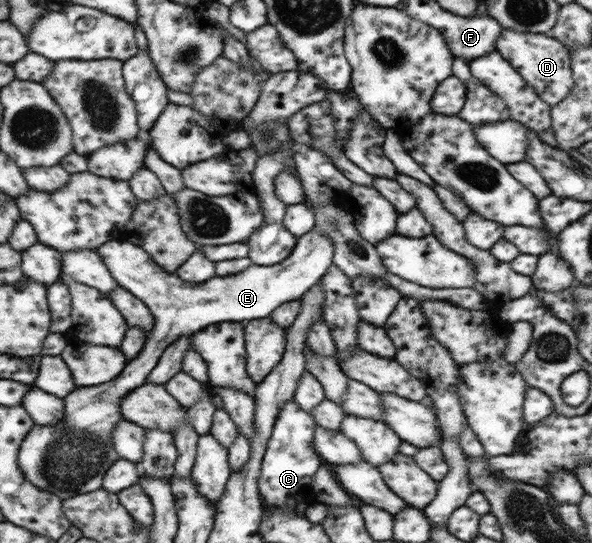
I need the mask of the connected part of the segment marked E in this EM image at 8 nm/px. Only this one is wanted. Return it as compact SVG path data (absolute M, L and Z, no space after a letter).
M313 228L303 236L298 237L292 254L275 266L252 264L237 274L215 276L203 283L192 284L183 281L176 273L170 273L161 268L161 265L158 265L153 256L145 252L144 248L127 242L124 237L106 242L95 250L99 253L105 266L119 286L125 291L131 292L133 296L146 304L147 309L153 314L156 327L153 328L153 332L146 339L144 350L141 350L141 354L135 360L128 362L121 375L113 379L112 382L99 384L98 386L77 387L64 399L66 402L66 414L63 416L63 421L59 421L57 425L42 426L34 424L32 431L21 443L18 463L21 464L21 470L25 472L26 479L31 481L37 488L55 493L63 501L103 488L103 480L108 468L116 460L120 459L112 439L113 428L117 428L121 420L125 420L120 411L120 402L124 399L125 394L130 393L134 388L140 387L146 382L153 368L156 368L165 349L173 345L179 337L201 331L211 324L246 323L254 319L263 319L270 316L280 307L280 304L301 299L305 292L308 292L313 285L319 283L321 277L333 265L332 258L334 255L332 240L326 234L322 234L322 232L318 232Z

